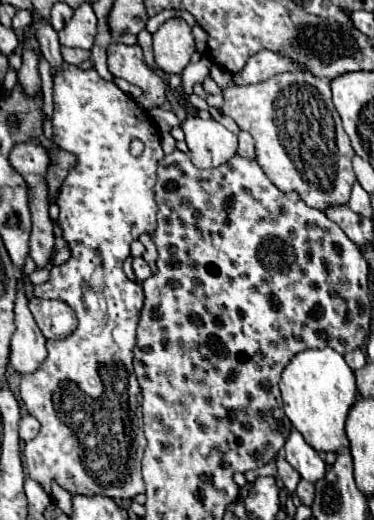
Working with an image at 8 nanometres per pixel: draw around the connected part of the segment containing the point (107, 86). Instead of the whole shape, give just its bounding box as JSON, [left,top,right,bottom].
[21,62,163,500]

